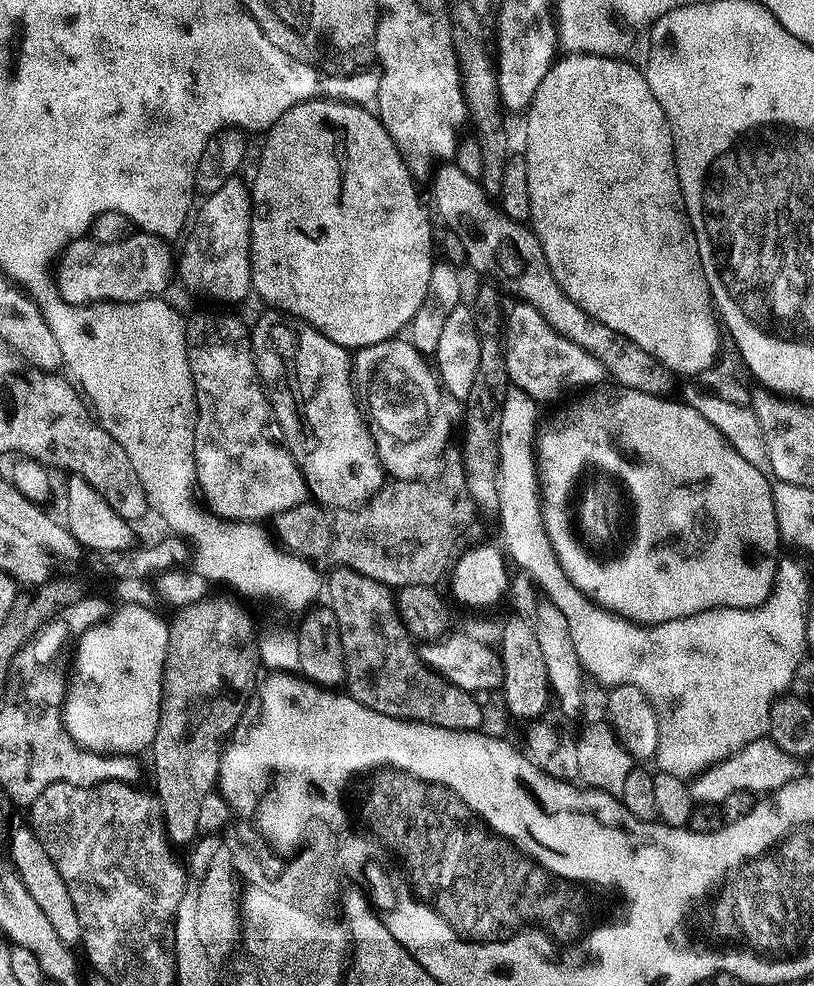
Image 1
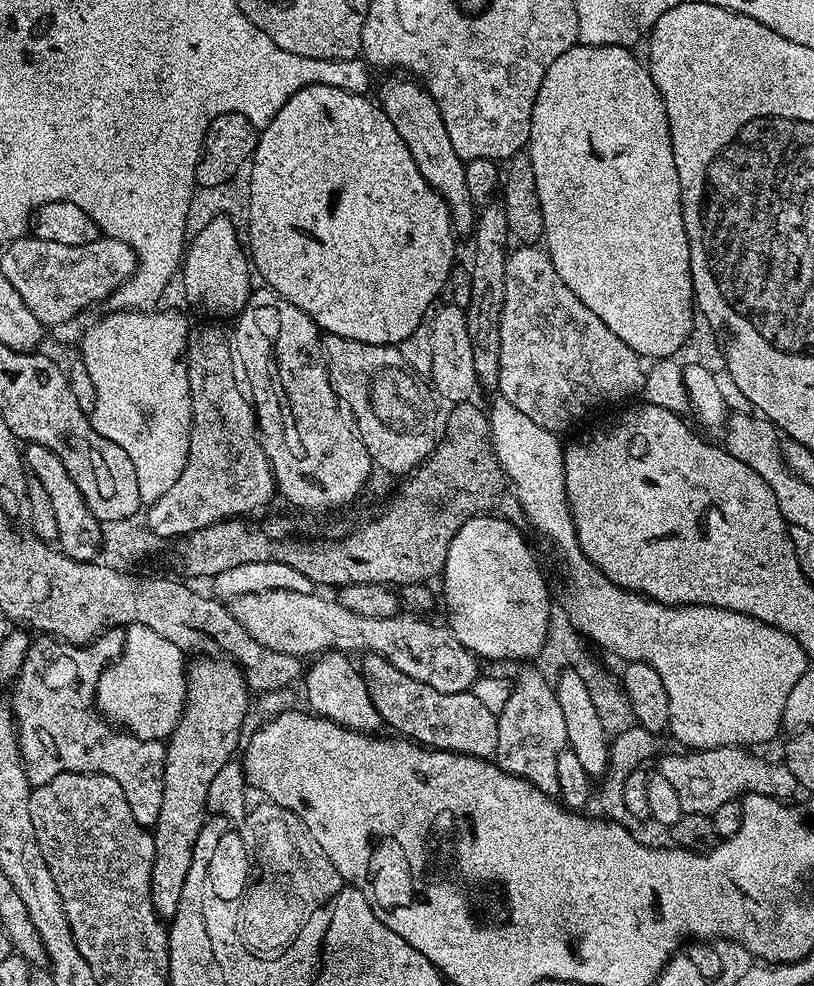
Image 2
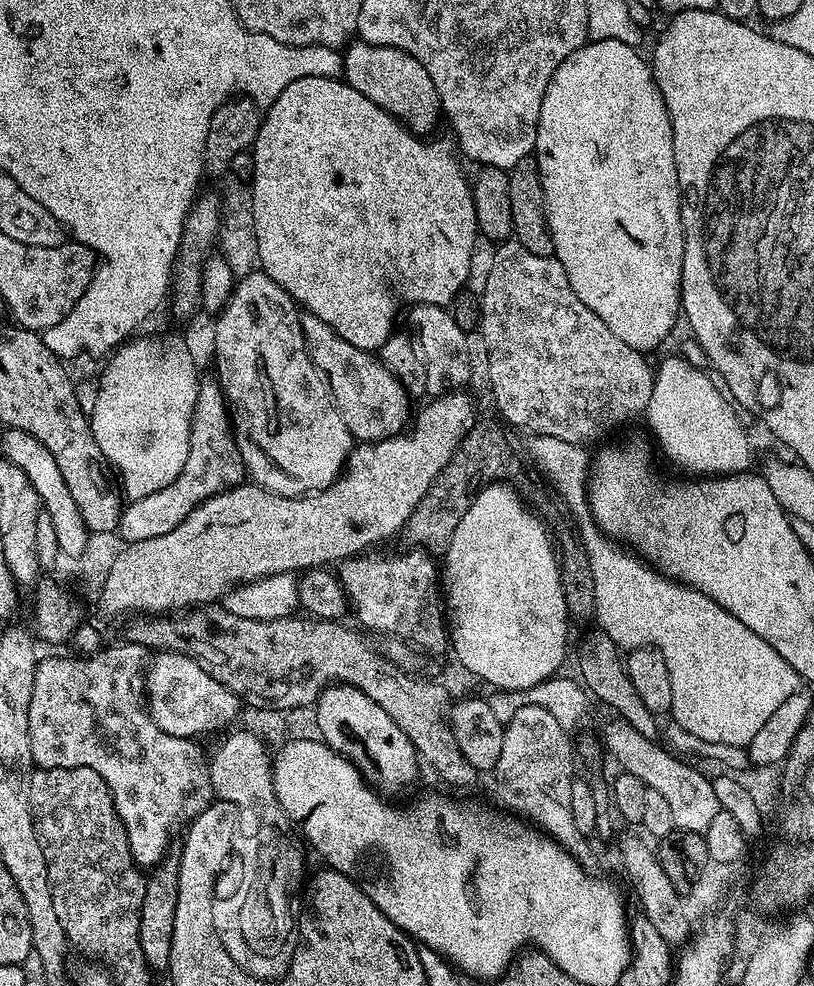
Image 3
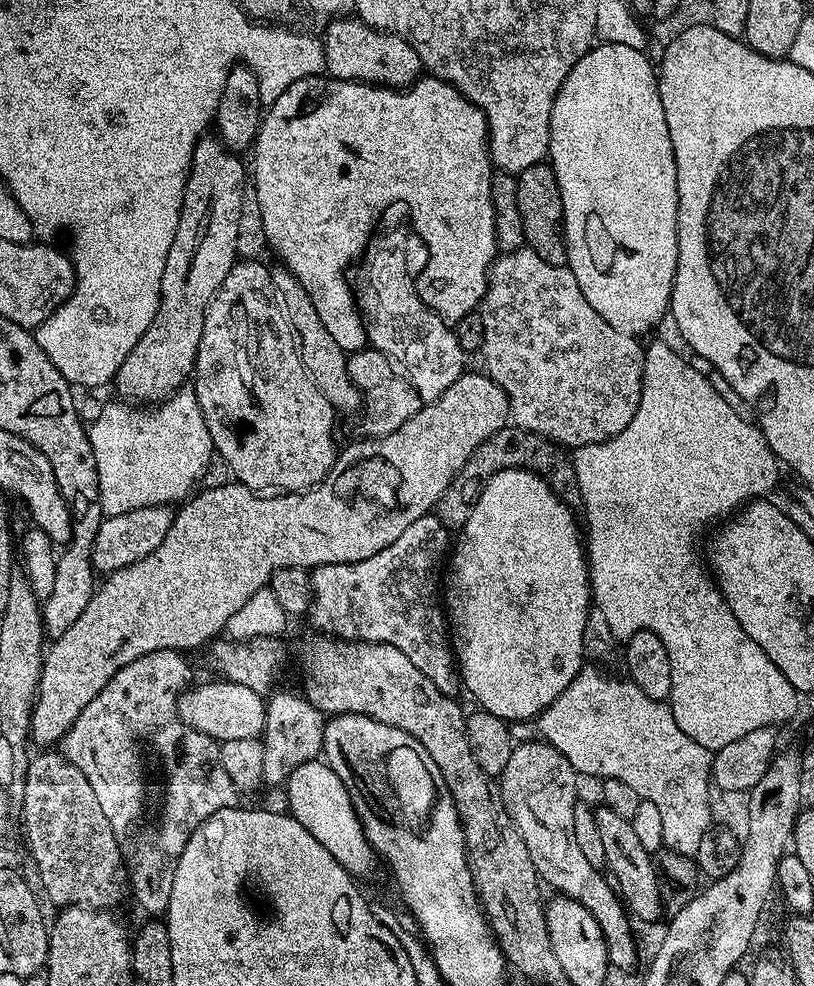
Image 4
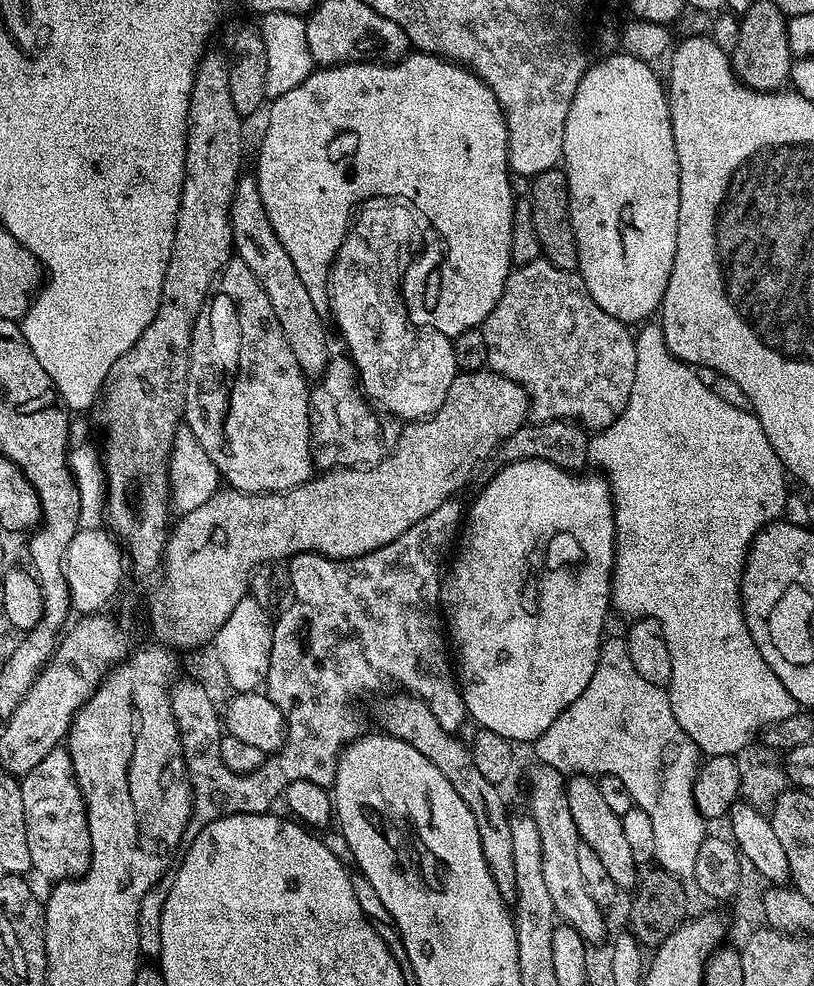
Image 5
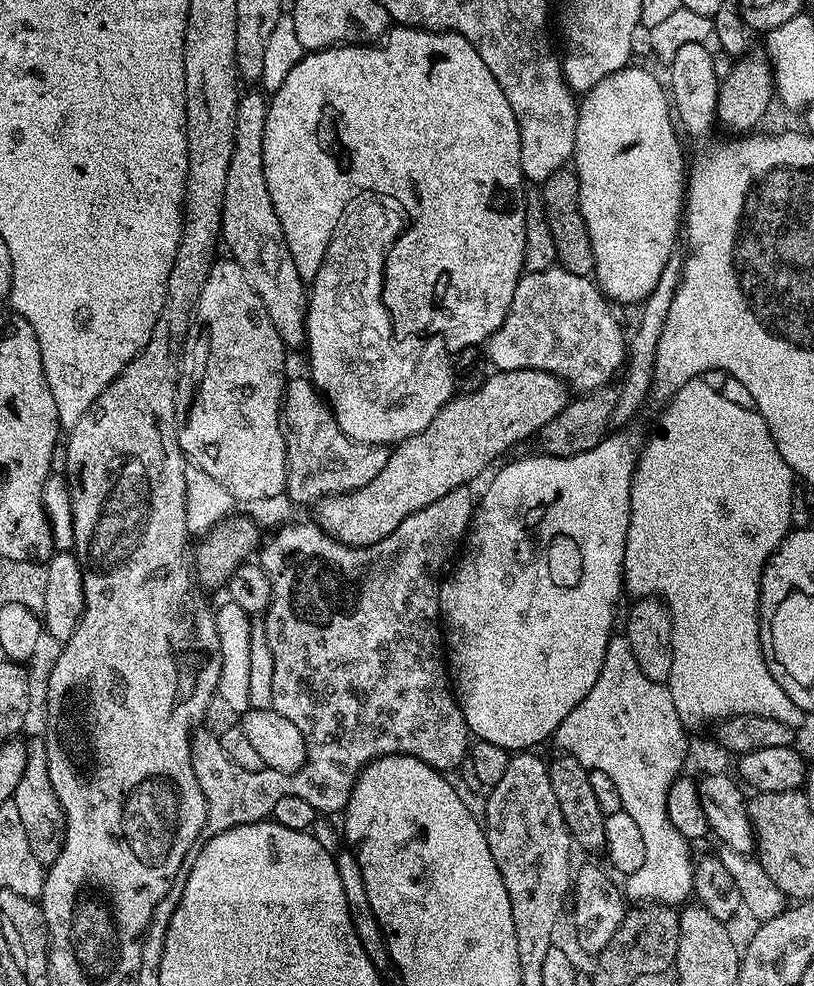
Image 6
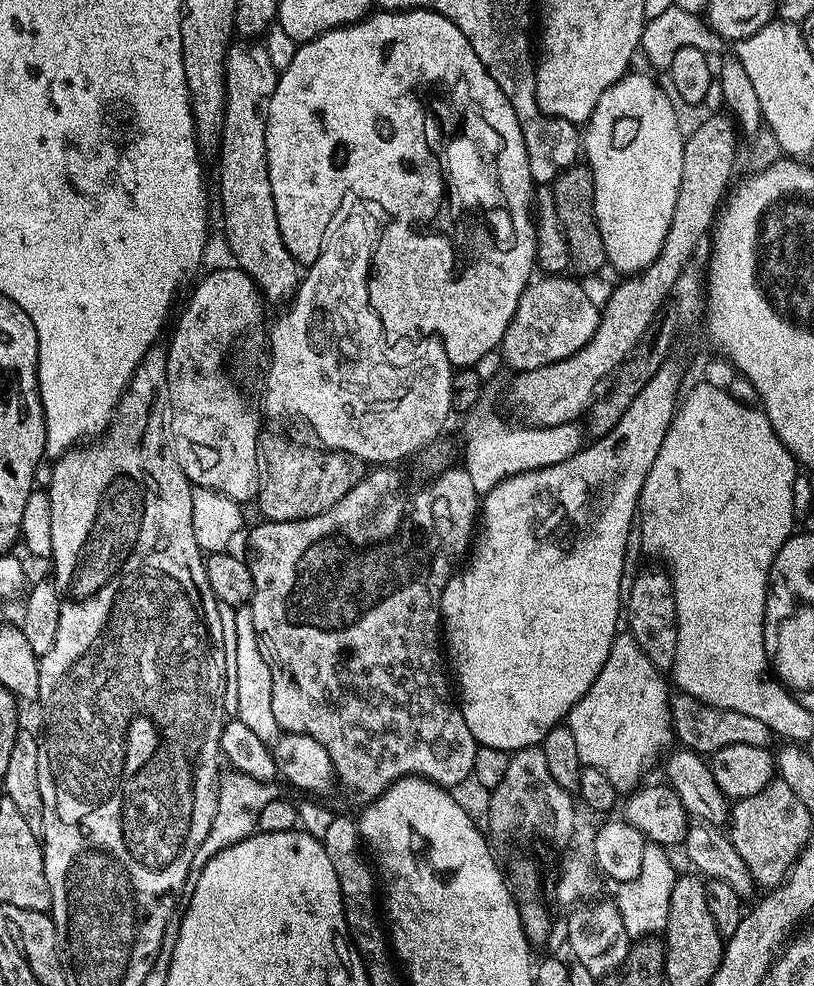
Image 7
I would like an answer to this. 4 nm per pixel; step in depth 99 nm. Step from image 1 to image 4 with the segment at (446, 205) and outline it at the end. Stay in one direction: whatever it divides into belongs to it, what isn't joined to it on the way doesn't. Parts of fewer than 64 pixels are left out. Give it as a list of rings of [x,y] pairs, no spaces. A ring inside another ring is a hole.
[[[351,15],[331,20],[322,33],[324,41],[324,72],[333,80],[359,80],[366,84],[379,84],[385,88],[407,89],[416,83],[425,71],[414,46],[392,32],[371,28],[366,22]]]

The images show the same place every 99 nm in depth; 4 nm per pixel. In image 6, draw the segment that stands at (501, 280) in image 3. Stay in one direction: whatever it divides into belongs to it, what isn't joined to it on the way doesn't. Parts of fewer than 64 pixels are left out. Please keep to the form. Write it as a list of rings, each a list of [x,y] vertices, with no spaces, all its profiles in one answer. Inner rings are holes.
[[[553,266],[542,270],[541,272],[524,272],[520,281],[517,283],[517,289],[514,290],[513,301],[510,302],[508,313],[502,326],[498,326],[498,330],[486,342],[486,356],[490,361],[493,369],[505,372],[506,370],[542,370],[560,377],[569,389],[575,390],[580,394],[593,392],[596,388],[602,388],[613,383],[612,379],[616,376],[616,371],[623,369],[626,364],[626,332],[620,329],[620,324],[616,321],[616,316],[612,313],[613,305],[609,303],[603,292],[589,277],[579,276],[578,274],[570,274],[565,268]]]

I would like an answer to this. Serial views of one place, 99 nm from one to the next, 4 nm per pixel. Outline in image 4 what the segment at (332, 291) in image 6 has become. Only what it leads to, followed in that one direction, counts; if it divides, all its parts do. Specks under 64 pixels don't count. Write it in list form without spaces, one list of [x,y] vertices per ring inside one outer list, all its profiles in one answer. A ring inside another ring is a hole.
[[[411,227],[388,228],[384,233],[373,235],[369,245],[364,250],[354,268],[354,295],[356,306],[360,309],[360,316],[364,320],[364,329],[368,335],[368,343],[373,348],[381,347],[396,356],[405,355],[406,362],[414,374],[416,384],[422,390],[421,401],[436,400],[458,377],[464,375],[466,353],[458,344],[456,334],[451,335],[441,327],[440,321],[424,311],[422,298],[416,289],[413,273],[408,273],[408,256],[404,252],[420,252],[422,241]]]

